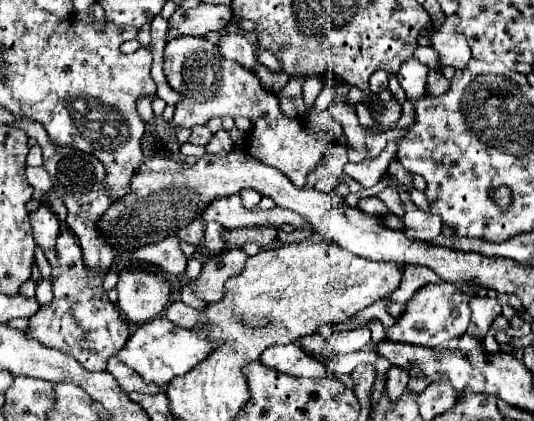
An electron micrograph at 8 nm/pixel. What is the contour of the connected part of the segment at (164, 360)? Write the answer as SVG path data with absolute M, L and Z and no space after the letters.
M155 318L151 322L141 324L127 344L119 350L119 360L123 360L129 368L133 368L137 374L141 374L147 382L153 382L157 386L169 384L173 378L187 374L191 368L195 368L199 362L203 362L211 352L219 348L217 340L201 338L197 332L189 328L181 328L175 322L167 318Z

